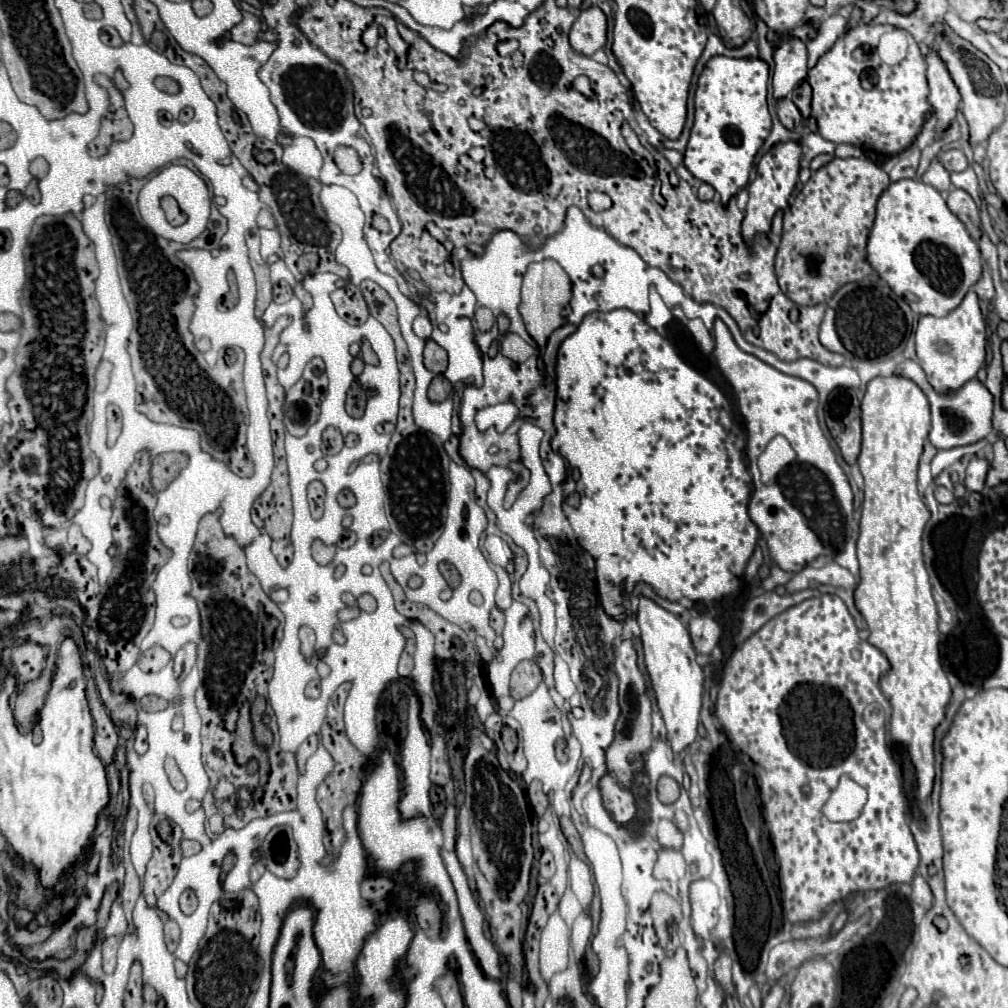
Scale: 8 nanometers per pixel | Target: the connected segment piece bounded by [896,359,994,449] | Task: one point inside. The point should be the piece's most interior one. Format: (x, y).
(962, 417)

